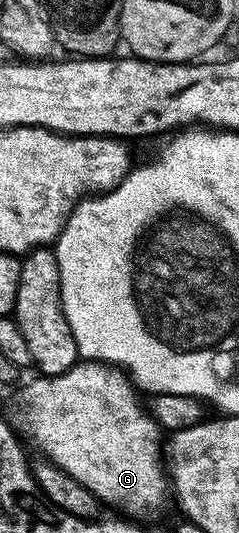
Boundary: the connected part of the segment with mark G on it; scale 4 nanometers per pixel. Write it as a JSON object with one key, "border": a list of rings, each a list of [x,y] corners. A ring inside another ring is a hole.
{"border":[[[79,361],[74,367],[67,369],[67,373],[41,375],[36,378],[25,387],[25,419],[29,422],[30,429],[33,430],[34,441],[41,446],[40,454],[44,458],[50,459],[55,465],[59,465],[59,469],[71,473],[71,477],[75,477],[75,481],[79,481],[87,489],[91,489],[94,500],[101,502],[102,499],[105,503],[114,503],[115,506],[122,507],[125,510],[122,512],[125,513],[141,511],[144,507],[153,507],[164,497],[165,491],[167,495],[167,471],[163,466],[163,432],[157,422],[151,418],[148,410],[143,409],[142,404],[141,407],[137,404],[138,392],[131,386],[131,380],[126,372],[103,363]]]}

